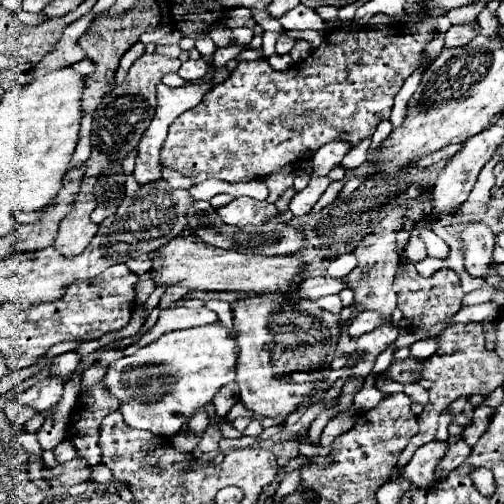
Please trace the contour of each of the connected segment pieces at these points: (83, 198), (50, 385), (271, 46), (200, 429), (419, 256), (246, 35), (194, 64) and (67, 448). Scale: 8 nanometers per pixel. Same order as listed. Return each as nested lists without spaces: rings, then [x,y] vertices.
[[[78,193],[70,215],[60,221],[54,249],[60,251],[66,259],[72,259],[82,253],[90,239],[96,235],[96,225],[90,221],[90,213],[94,211],[94,207],[96,199],[92,193]]]
[[[50,375],[50,377],[42,377],[36,385],[28,387],[18,401],[24,405],[34,407],[36,411],[46,411],[52,405],[58,403],[58,399],[62,397],[62,377],[58,375]]]
[[[264,31],[262,35],[262,59],[267,60],[268,57],[275,52],[275,44],[281,33],[276,31]]]
[[[196,413],[188,423],[188,429],[194,433],[204,433],[206,427],[208,427],[208,415],[206,413]]]
[[[413,230],[410,233],[410,241],[408,241],[406,249],[404,249],[406,259],[408,259],[408,261],[412,261],[412,263],[418,263],[418,261],[422,261],[422,259],[426,257],[426,247],[424,247],[424,245],[420,245],[422,241],[419,241],[419,238],[419,232]]]
[[[241,27],[232,30],[232,41],[239,45],[248,45],[253,39],[254,33],[248,27]]]
[[[200,57],[198,61],[188,59],[186,63],[182,63],[182,67],[180,67],[178,75],[180,75],[182,79],[196,81],[196,79],[202,79],[202,77],[208,73],[208,69],[210,69],[210,63],[206,63],[206,59],[204,59],[204,57]]]
[[[62,441],[60,445],[54,447],[54,457],[58,459],[58,463],[68,463],[76,457],[76,449],[70,441]]]

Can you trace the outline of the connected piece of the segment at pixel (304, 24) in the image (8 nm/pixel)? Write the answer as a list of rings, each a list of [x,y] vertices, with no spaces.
[[[296,5],[294,9],[290,9],[282,19],[280,19],[284,29],[322,29],[322,19],[320,15],[306,7],[306,5]]]

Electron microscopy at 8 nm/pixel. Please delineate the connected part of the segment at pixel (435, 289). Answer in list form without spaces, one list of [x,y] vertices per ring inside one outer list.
[[[400,259],[398,273],[394,277],[394,291],[398,295],[398,309],[402,311],[404,319],[410,323],[408,331],[420,331],[420,329],[430,329],[434,325],[440,325],[448,319],[452,319],[464,299],[464,291],[460,287],[460,279],[454,271],[450,269],[440,269],[432,277],[422,277],[412,263]]]

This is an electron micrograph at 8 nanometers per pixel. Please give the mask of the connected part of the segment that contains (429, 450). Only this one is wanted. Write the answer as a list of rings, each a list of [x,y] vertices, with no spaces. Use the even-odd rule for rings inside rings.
[[[430,441],[422,445],[414,457],[404,465],[402,469],[402,479],[410,481],[412,485],[420,489],[428,489],[434,483],[434,469],[438,461],[446,453],[446,441]]]

